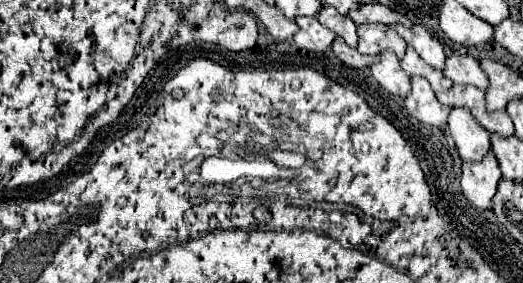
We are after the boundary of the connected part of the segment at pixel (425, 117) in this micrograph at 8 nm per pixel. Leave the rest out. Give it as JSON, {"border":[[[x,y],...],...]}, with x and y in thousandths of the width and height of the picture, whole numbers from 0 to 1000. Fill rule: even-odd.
{"border":[[[788,269],[784,297],[788,297],[788,311],[784,311],[780,339],[772,346],[772,375],[776,375],[780,403],[799,417],[803,431],[849,452],[860,382],[834,353],[818,283],[811,283],[807,269]]]}

